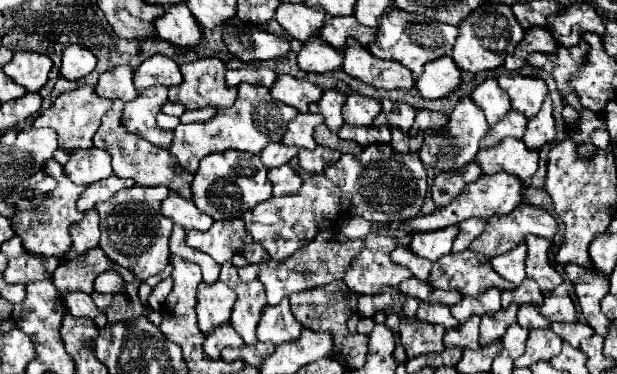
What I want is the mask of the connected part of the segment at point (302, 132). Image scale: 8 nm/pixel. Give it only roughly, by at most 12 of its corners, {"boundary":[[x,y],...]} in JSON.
{"boundary":[[298,113],[286,127],[282,143],[314,149],[314,127],[322,115]]}

